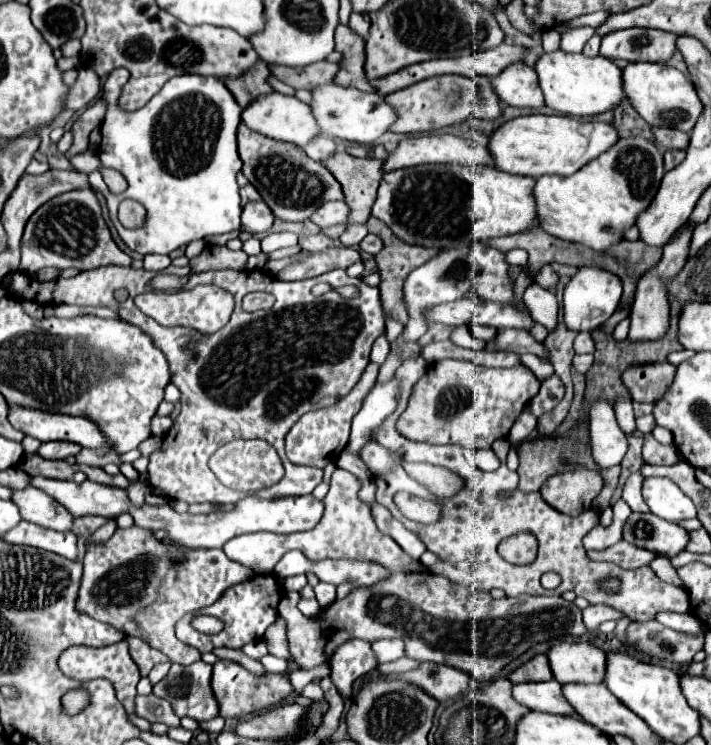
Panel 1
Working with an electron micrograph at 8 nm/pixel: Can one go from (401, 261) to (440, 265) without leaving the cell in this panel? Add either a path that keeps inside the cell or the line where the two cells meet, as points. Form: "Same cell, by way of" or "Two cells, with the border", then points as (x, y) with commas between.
Two cells, with the border (402, 326), (406, 326), (406, 323), (409, 321), (403, 290), (408, 275), (414, 269), (421, 267), (430, 259), (436, 257), (442, 250)

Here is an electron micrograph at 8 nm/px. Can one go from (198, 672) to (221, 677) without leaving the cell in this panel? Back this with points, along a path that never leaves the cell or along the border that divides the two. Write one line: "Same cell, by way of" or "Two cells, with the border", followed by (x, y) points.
Two cells, with the border (212, 665), (213, 671), (211, 688), (214, 697), (216, 698), (216, 701), (219, 705), (219, 715)

